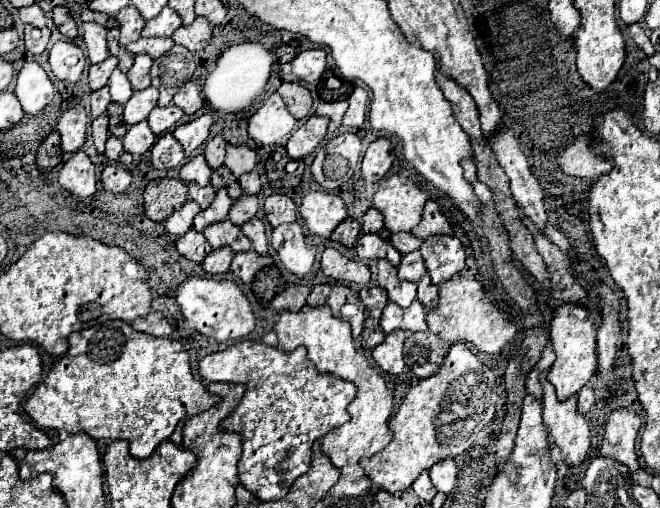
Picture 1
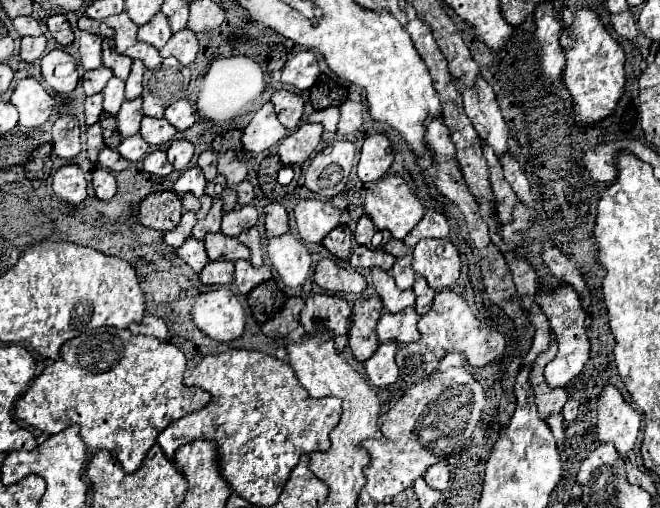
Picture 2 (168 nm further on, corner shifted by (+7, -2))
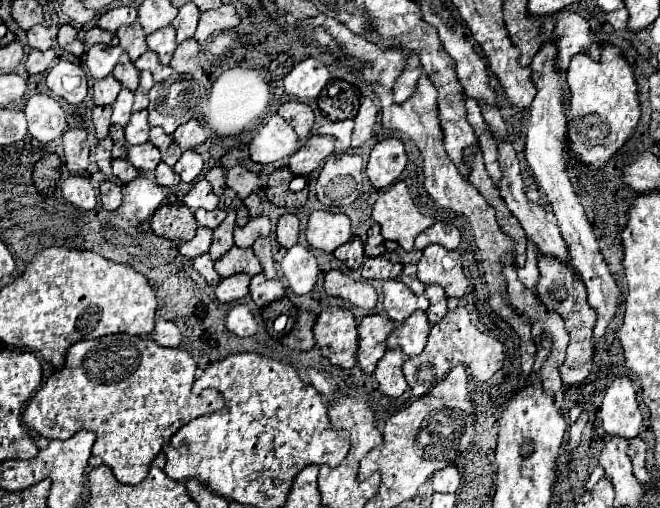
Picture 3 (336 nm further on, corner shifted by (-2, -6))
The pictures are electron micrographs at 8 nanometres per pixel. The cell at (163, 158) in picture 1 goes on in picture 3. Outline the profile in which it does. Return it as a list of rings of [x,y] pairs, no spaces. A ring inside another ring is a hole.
[[[161,162],[161,164],[155,168],[155,180],[157,180],[159,186],[177,186],[177,184],[179,184],[177,174],[175,174],[173,168],[169,168],[165,162]]]

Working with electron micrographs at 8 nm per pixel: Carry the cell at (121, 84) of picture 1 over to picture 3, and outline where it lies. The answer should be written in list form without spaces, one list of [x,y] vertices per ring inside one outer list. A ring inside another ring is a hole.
[[[123,88],[113,104],[113,116],[111,116],[111,122],[117,124],[117,126],[127,126],[129,124],[129,116],[131,116],[131,106],[133,106],[133,92]]]

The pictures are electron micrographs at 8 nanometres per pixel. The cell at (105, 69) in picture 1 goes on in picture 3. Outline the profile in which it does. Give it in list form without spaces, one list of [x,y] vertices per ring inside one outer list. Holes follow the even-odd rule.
[[[107,76],[103,80],[97,80],[93,84],[93,100],[97,106],[105,106],[105,104],[113,104],[117,94],[121,90],[121,84],[113,78],[113,76]]]

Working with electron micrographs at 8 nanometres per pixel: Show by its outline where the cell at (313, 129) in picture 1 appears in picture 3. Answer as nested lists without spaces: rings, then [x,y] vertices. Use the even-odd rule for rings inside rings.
[[[311,136],[305,146],[301,146],[291,158],[289,168],[295,176],[307,176],[319,168],[319,164],[335,150],[335,138],[329,136]]]

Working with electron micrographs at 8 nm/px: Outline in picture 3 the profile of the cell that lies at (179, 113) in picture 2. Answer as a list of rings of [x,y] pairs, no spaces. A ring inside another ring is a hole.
[[[189,120],[185,126],[179,126],[179,128],[175,130],[173,140],[175,140],[183,150],[189,150],[189,148],[195,148],[195,146],[203,144],[209,136],[211,136],[211,132],[207,132],[207,128],[199,124],[199,120]]]

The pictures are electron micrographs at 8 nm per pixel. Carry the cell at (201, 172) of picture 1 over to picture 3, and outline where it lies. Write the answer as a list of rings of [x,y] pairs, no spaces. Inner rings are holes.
[[[201,178],[199,182],[195,182],[195,186],[185,194],[183,204],[187,208],[205,208],[205,210],[215,210],[219,204],[219,198],[213,194],[209,182],[205,178]]]

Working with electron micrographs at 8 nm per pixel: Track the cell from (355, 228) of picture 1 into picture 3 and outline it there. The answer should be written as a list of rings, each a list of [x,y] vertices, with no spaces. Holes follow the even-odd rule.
[[[353,236],[347,244],[343,244],[335,250],[335,258],[341,260],[349,270],[357,270],[363,264],[363,256],[365,256],[363,242],[357,236]]]

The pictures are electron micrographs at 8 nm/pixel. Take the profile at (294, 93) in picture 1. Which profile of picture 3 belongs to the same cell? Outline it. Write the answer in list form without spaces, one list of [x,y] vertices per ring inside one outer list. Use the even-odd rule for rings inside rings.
[[[291,100],[291,102],[285,102],[281,104],[279,112],[277,112],[281,118],[285,118],[293,130],[297,132],[297,136],[301,140],[305,140],[311,132],[311,126],[313,126],[313,110],[309,104],[305,102],[297,102],[297,100]]]

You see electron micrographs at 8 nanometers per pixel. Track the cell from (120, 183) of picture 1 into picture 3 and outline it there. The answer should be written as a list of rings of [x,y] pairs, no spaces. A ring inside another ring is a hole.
[[[109,180],[101,184],[101,202],[105,210],[117,210],[121,206],[121,188]]]

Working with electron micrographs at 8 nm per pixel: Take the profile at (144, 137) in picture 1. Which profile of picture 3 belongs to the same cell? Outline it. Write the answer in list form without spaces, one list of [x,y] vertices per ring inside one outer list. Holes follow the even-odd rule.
[[[145,142],[145,144],[139,144],[139,146],[131,146],[127,160],[137,170],[149,172],[149,170],[157,168],[157,164],[161,162],[161,154],[159,154],[159,150],[151,142]]]

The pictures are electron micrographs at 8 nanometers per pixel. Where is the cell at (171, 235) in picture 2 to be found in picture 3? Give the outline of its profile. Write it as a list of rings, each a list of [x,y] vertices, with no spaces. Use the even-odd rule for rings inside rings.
[[[199,228],[193,240],[189,240],[189,242],[185,242],[185,244],[179,246],[179,252],[181,252],[185,258],[197,258],[197,256],[209,252],[211,242],[213,242],[213,230],[209,230],[209,228]]]

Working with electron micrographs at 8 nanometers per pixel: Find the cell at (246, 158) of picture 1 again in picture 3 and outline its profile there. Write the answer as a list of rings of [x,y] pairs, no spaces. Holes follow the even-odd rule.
[[[233,166],[227,170],[227,188],[235,190],[241,200],[247,198],[247,194],[257,190],[257,174],[249,172],[243,166]]]

